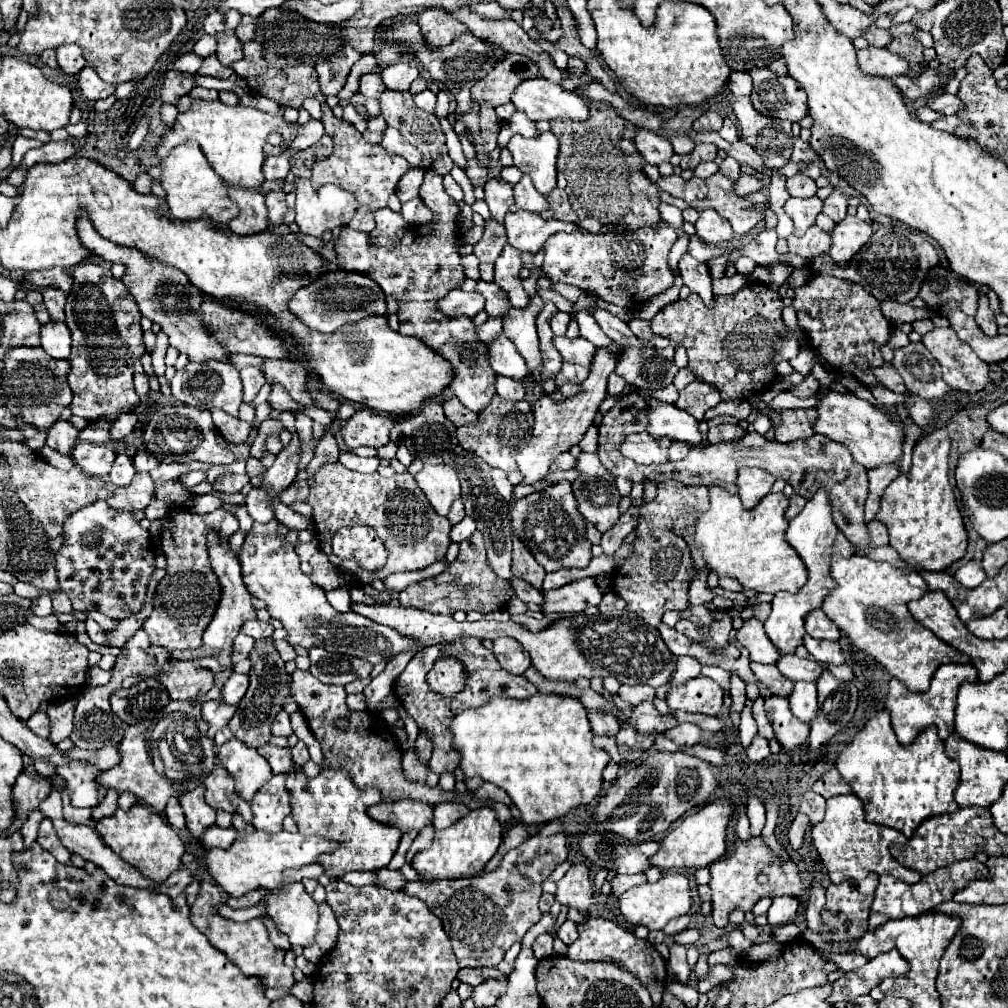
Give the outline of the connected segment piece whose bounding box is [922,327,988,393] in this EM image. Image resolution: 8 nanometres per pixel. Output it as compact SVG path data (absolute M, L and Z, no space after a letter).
M934 327L922 337L922 343L942 365L944 381L952 389L976 393L988 383L988 363L984 363L970 345L962 343L954 329Z

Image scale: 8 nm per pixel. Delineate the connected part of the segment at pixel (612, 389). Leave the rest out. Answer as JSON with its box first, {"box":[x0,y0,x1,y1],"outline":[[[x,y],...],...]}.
{"box":[608,373,626,397],"outline":[[[612,373],[612,377],[608,379],[608,395],[610,397],[618,397],[626,391],[626,381],[620,379],[616,373]]]}

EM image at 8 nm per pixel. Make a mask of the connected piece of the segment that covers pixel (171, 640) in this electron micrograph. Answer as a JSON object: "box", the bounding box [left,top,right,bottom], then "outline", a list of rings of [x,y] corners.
{"box":[142,507,238,649],"outline":[[[222,507],[206,515],[196,515],[188,509],[170,509],[162,519],[160,547],[168,561],[166,577],[158,583],[154,609],[142,625],[152,645],[162,645],[166,649],[196,649],[202,645],[202,635],[210,625],[222,595],[222,587],[208,557],[206,535],[210,531],[222,541],[228,541],[238,531],[238,519]]]}

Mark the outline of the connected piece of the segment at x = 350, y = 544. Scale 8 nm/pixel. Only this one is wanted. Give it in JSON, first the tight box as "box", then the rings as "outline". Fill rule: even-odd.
{"box":[332,525,384,571],"outline":[[[352,525],[340,527],[338,533],[332,537],[334,555],[346,559],[354,557],[360,565],[368,571],[376,571],[384,567],[384,545],[378,539],[376,531],[368,525]]]}

